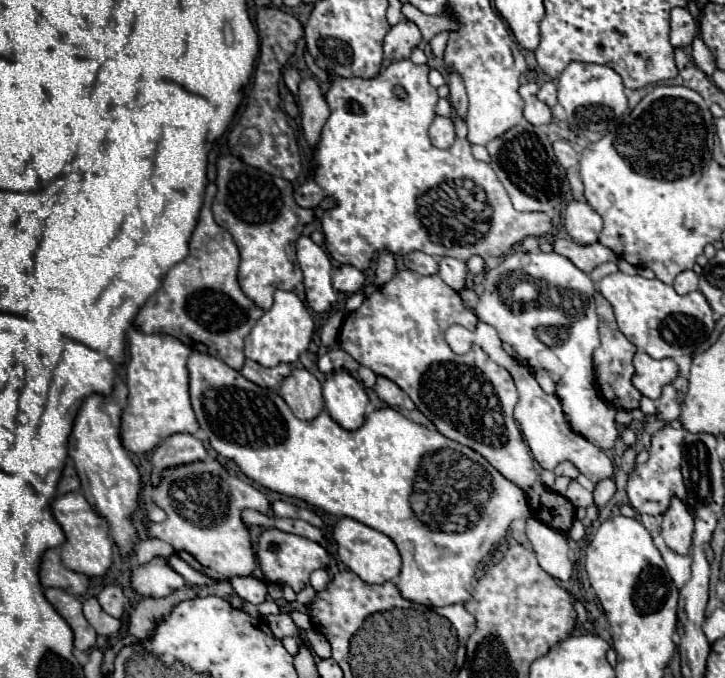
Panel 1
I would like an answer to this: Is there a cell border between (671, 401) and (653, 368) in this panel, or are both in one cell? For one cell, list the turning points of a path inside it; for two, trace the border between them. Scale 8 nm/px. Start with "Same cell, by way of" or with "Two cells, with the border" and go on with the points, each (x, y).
Two cells, with the border (656, 400), (661, 397), (662, 390), (667, 385), (673, 383), (680, 374)

